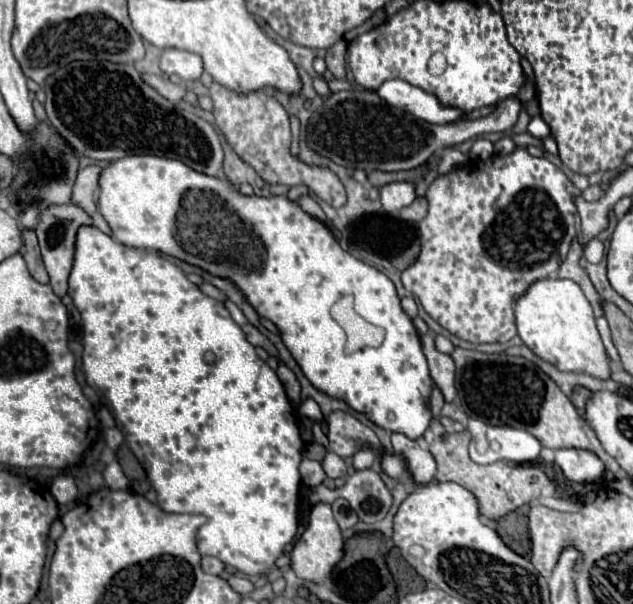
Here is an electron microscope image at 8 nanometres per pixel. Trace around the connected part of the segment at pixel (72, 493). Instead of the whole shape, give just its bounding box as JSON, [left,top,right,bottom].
[51,476,77,506]

